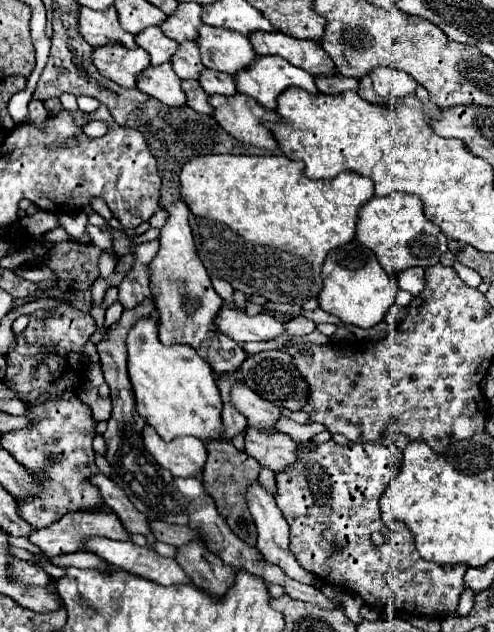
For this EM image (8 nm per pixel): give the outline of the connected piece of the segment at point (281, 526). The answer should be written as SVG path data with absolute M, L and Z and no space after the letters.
M256 482L254 486L250 486L250 492L248 492L248 506L250 506L252 518L254 518L256 528L258 528L258 544L256 544L256 548L262 552L264 560L268 560L268 562L280 566L282 572L284 572L288 578L292 578L292 580L321 588L324 585L323 581L316 577L316 575L306 572L304 568L298 564L298 560L294 558L294 554L290 552L290 548L288 548L288 522L284 520L280 508L278 508L276 502L272 500L272 496L270 496L258 482Z

